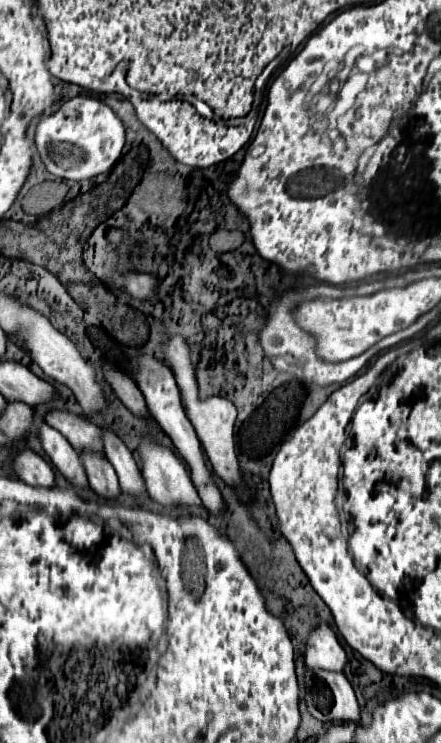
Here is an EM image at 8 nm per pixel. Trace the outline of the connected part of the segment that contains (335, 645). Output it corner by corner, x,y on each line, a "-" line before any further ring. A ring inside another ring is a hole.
321,621
307,637
305,643
305,663
309,667
343,671
345,665
345,649
339,645
335,631
329,623

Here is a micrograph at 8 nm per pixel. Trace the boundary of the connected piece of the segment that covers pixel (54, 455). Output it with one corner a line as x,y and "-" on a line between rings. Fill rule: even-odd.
47,423
39,425
39,441
45,449
45,453
51,457
53,465
67,477
67,481
73,487
87,487
87,475
83,471
83,465
79,463
77,451
71,447
71,443
53,427

